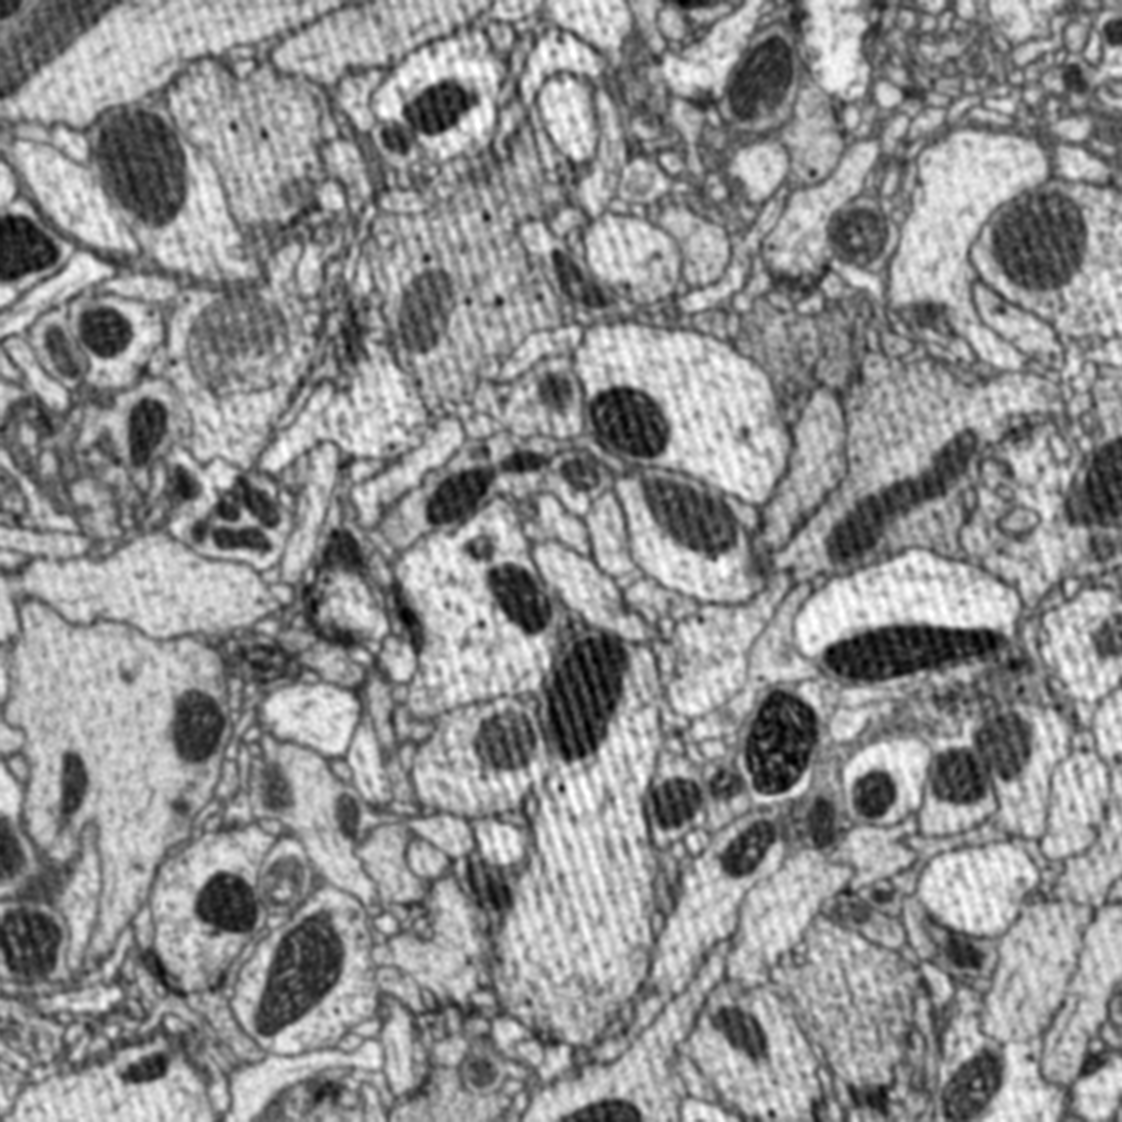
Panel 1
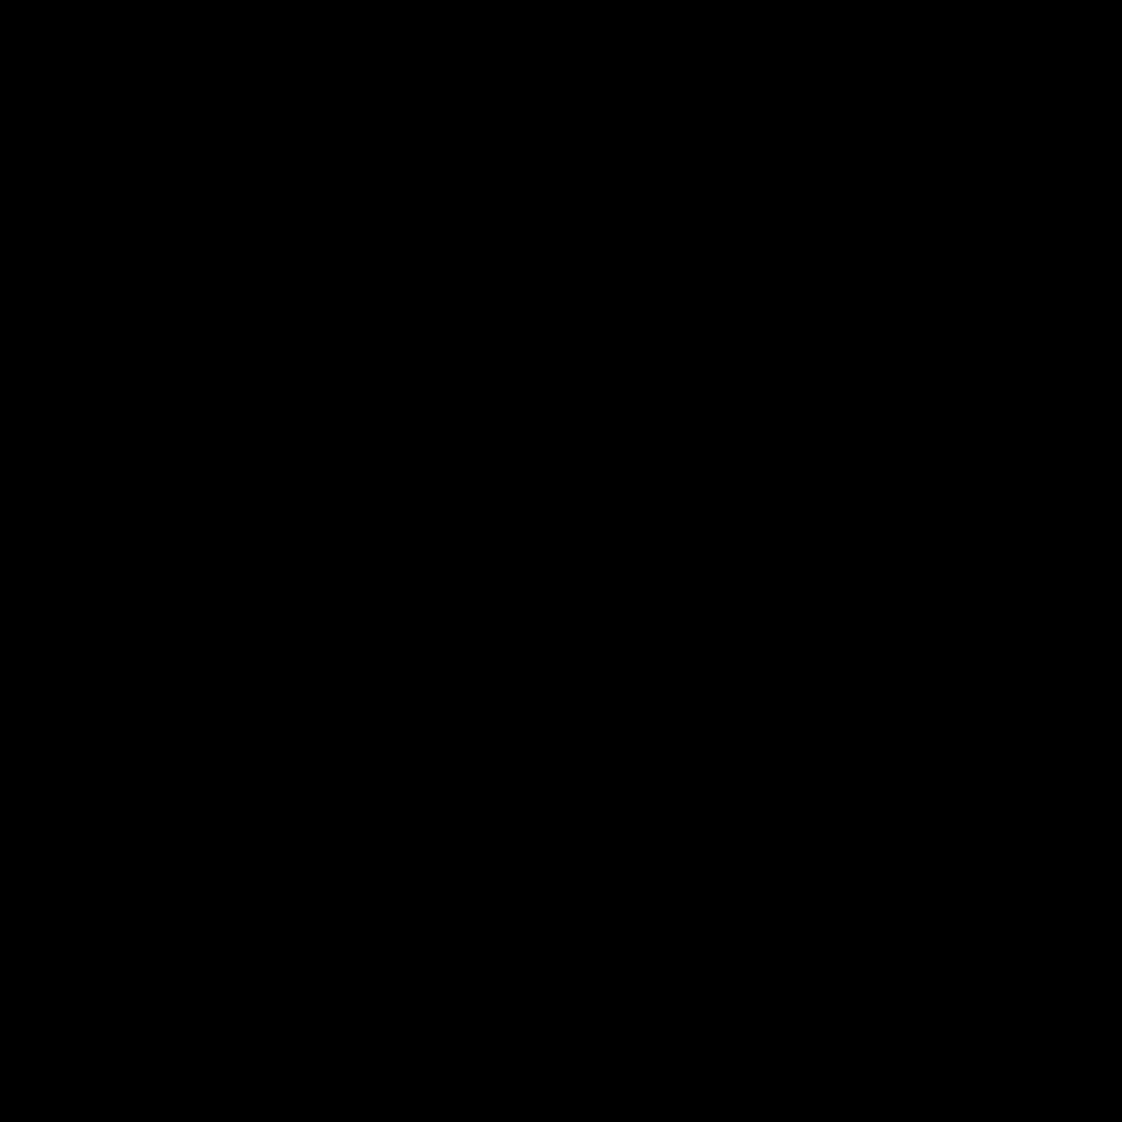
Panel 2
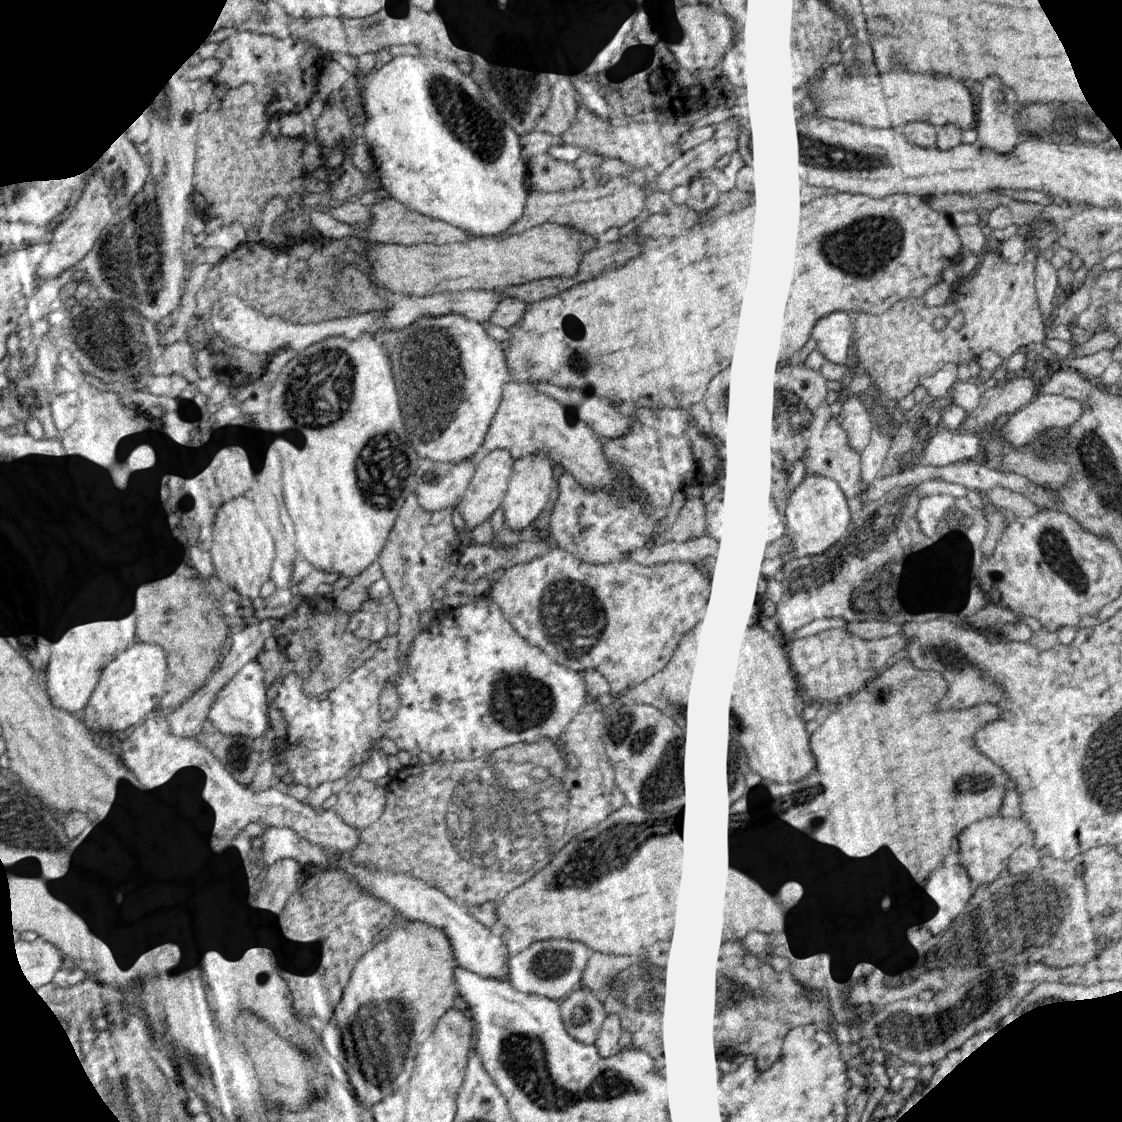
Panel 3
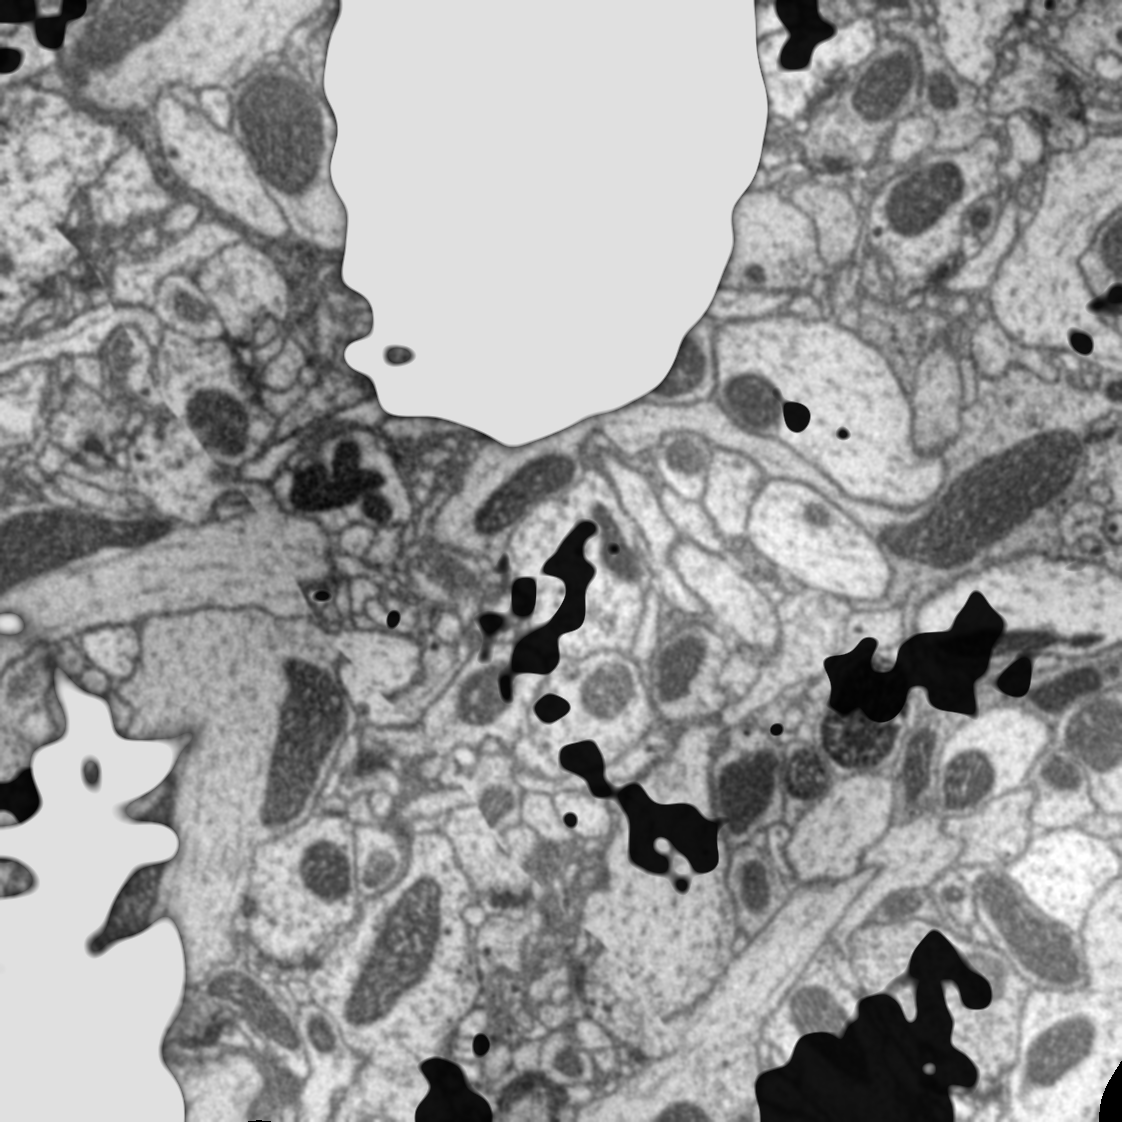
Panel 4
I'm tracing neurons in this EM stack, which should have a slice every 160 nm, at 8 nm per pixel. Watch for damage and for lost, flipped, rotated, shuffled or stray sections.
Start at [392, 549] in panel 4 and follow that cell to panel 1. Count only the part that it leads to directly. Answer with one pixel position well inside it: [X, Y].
[312, 501]

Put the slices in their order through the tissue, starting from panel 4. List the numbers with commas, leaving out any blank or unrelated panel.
4, 1, 3

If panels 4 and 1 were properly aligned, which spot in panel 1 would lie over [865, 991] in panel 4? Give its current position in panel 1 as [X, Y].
[785, 999]

